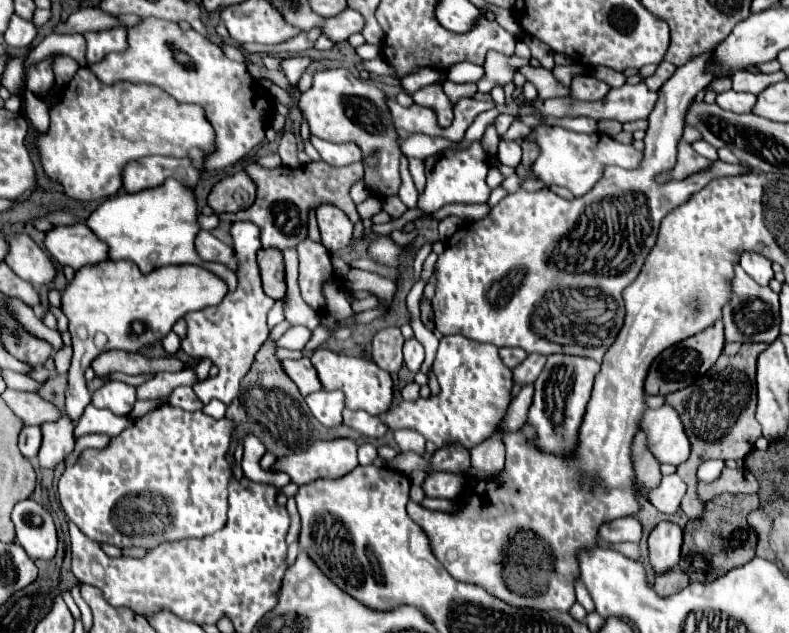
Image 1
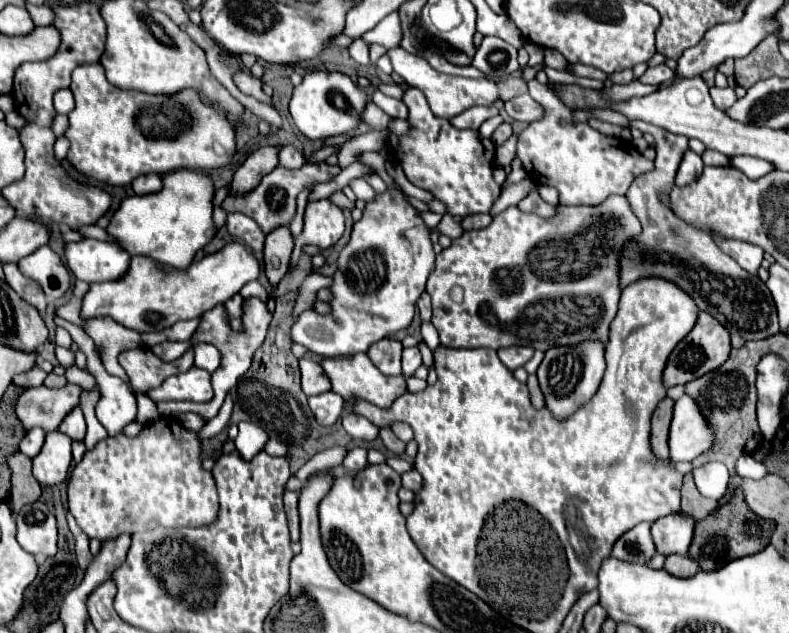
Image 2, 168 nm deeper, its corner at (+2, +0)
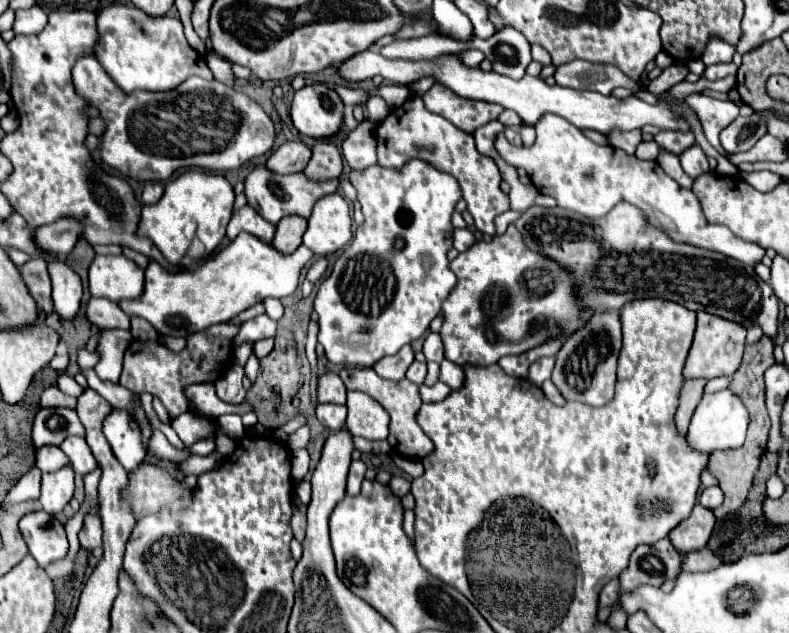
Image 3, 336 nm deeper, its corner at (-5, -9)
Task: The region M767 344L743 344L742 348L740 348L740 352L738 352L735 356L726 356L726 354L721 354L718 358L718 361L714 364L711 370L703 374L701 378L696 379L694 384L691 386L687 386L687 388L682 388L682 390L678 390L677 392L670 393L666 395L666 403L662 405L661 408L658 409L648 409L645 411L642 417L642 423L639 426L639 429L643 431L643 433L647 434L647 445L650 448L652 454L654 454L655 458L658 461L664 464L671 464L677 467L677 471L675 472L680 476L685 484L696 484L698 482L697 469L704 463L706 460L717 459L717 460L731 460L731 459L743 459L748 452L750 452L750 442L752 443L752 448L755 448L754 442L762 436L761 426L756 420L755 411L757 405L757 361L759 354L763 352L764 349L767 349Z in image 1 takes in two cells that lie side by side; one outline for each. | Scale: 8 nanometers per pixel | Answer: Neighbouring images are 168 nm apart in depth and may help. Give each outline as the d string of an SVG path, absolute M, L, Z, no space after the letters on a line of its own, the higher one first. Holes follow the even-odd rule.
M743 344L735 356L726 356L721 354L718 361L714 364L711 370L703 374L701 378L696 379L694 384L682 388L677 392L666 395L666 403L670 404L675 411L678 411L683 429L690 439L691 454L686 462L680 464L675 472L680 476L685 484L696 484L698 482L697 469L706 460L731 460L743 459L750 452L750 442L752 448L755 448L754 442L762 436L761 426L756 420L755 411L757 405L757 361L759 354L767 349L767 344Z
M670 404L646 410L639 429L647 434L647 445L661 463L678 467L690 458L690 439L683 429L678 411Z

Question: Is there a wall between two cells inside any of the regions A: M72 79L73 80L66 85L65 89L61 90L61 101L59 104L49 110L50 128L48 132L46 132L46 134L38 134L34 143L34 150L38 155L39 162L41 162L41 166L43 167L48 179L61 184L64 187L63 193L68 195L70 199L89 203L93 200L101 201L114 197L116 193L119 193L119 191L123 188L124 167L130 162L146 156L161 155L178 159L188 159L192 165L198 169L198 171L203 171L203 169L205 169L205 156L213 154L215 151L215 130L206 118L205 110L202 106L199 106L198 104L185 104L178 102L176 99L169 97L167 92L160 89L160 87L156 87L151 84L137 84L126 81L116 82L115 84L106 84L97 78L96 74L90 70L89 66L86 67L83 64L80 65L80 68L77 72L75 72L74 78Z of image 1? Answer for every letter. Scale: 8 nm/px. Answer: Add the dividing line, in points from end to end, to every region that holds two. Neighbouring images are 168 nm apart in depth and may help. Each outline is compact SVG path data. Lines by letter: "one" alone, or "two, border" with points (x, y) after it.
A: one

